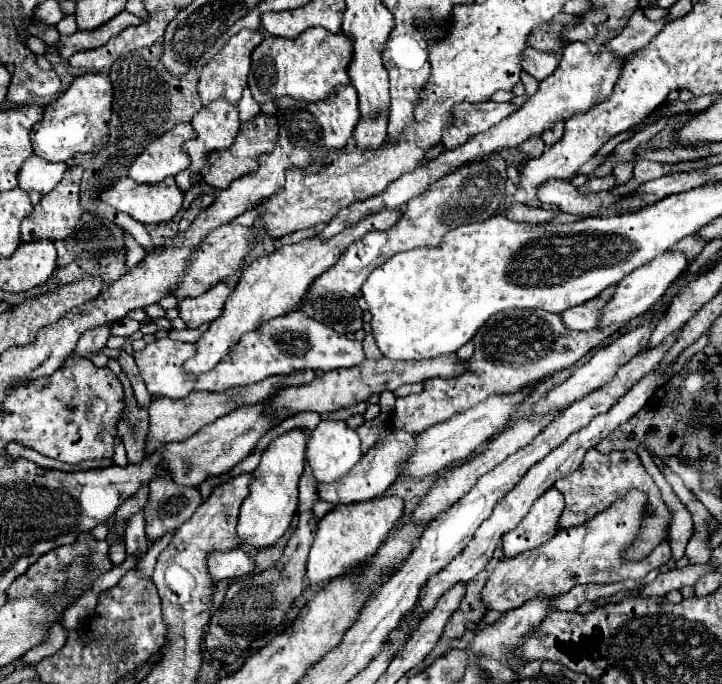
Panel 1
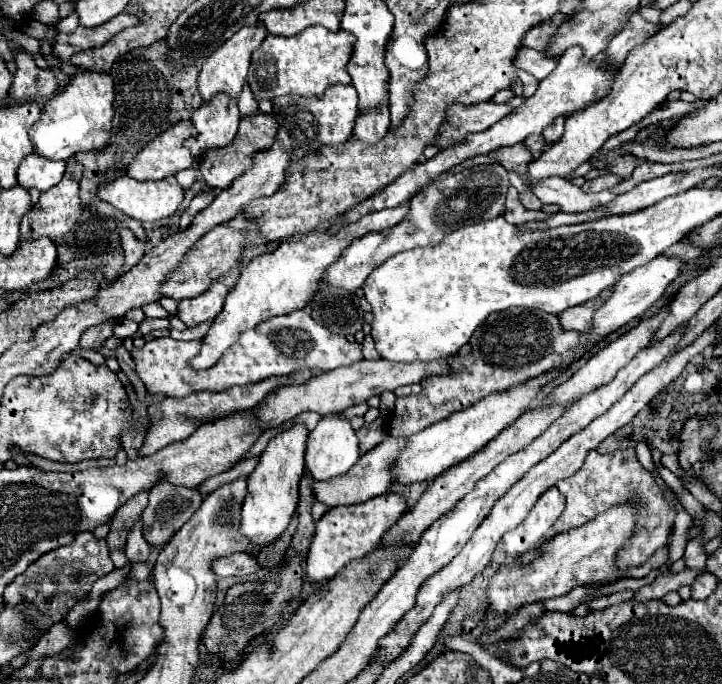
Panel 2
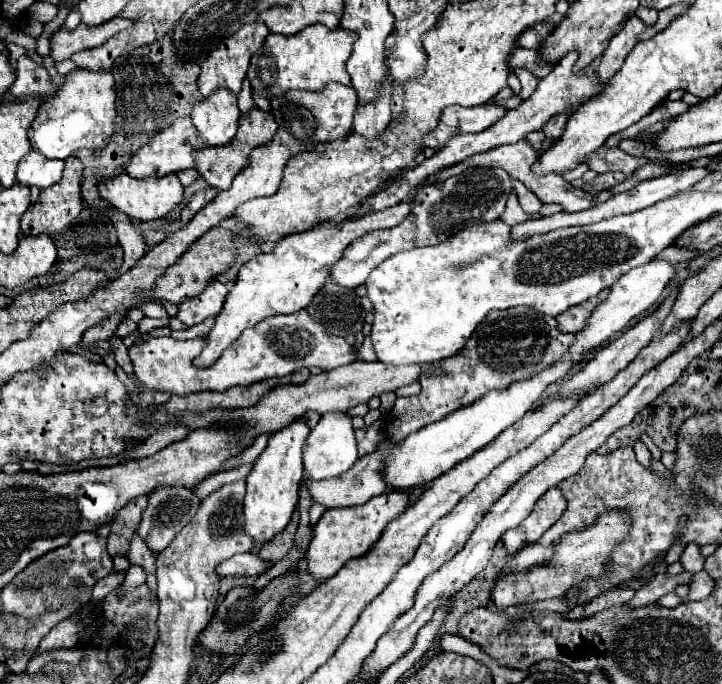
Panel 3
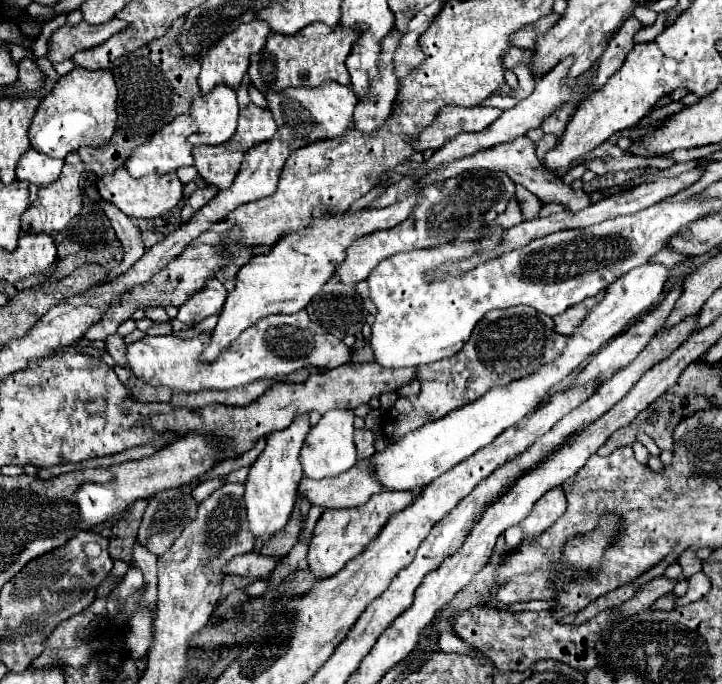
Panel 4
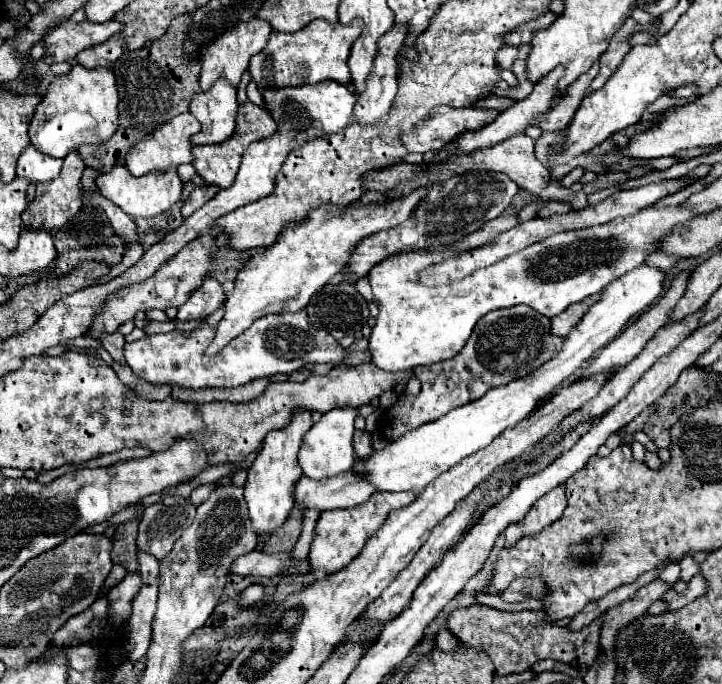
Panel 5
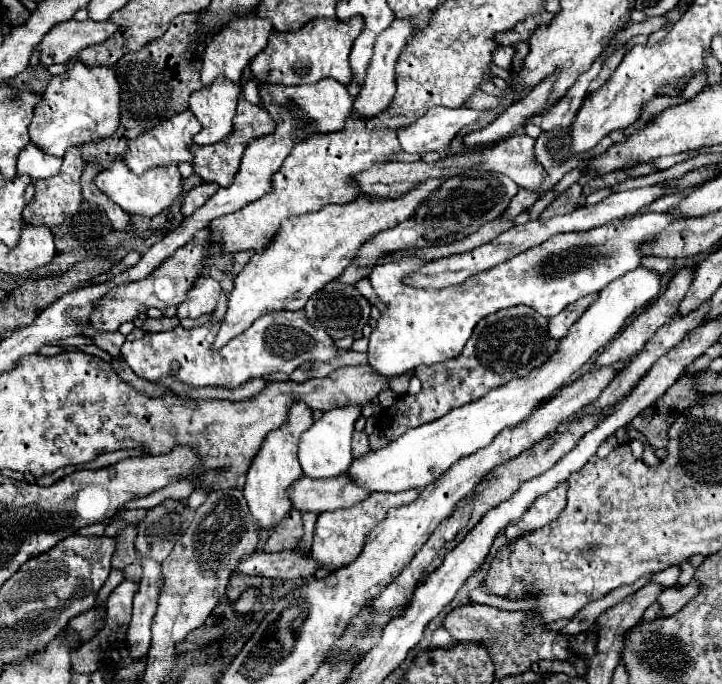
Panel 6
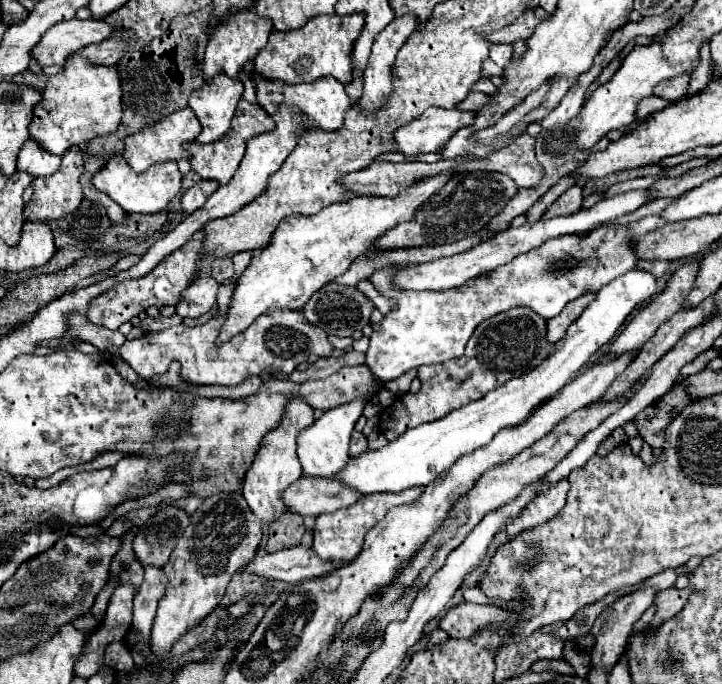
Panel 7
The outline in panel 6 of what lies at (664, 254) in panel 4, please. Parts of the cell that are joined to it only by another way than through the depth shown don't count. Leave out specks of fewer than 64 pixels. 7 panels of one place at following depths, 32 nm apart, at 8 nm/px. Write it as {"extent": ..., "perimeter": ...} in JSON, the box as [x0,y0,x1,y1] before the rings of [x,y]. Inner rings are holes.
{"extent":[640,258,674,276],"perimeter":[[[644,258],[640,266],[652,268],[652,272],[660,272],[660,276],[664,276],[672,268],[672,262],[674,262],[672,258]]]}

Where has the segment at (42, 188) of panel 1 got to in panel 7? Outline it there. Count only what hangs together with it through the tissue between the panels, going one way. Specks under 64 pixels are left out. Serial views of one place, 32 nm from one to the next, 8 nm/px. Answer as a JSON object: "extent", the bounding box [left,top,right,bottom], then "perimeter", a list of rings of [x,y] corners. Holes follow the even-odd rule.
{"extent":[18,138,60,176],"perimeter":[[[28,138],[18,152],[18,170],[30,172],[32,176],[50,176],[60,168],[60,156],[52,156],[52,152],[44,152],[36,140]]]}

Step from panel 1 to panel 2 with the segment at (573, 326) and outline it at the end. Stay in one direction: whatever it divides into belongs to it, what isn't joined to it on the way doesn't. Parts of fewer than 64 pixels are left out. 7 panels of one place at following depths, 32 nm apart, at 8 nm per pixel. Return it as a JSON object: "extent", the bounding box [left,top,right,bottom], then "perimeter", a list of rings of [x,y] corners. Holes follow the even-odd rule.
{"extent":[558,288,610,332],"perimeter":[[[610,288],[604,290],[600,296],[596,296],[596,300],[590,300],[588,304],[580,304],[580,308],[568,308],[568,312],[560,314],[558,320],[560,320],[560,326],[564,330],[576,330],[576,332],[584,332],[592,326],[592,316],[596,312],[596,308],[600,308],[608,296],[610,296]]]}

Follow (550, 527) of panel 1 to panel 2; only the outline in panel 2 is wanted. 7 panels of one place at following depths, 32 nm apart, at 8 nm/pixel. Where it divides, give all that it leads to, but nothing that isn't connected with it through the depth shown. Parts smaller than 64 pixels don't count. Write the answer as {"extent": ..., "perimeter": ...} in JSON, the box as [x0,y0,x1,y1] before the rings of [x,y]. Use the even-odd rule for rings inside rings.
{"extent":[502,488,566,558],"perimeter":[[[550,488],[548,492],[544,492],[530,510],[530,514],[526,516],[526,520],[502,536],[506,554],[516,558],[522,552],[542,544],[542,536],[560,518],[560,514],[564,512],[564,504],[566,500],[558,488]]]}

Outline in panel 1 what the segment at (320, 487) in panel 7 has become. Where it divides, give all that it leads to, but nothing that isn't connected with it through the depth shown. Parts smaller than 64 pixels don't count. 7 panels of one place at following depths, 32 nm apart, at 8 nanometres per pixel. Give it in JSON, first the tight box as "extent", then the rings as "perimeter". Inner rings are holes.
{"extent":[316,430,414,506],"perimeter":[[[402,430],[390,432],[384,440],[380,440],[372,450],[368,450],[362,456],[362,460],[356,464],[356,468],[352,468],[352,472],[348,472],[348,476],[344,476],[344,480],[340,480],[340,484],[318,484],[316,488],[320,492],[320,500],[336,506],[336,504],[364,502],[364,500],[372,500],[372,498],[384,494],[388,490],[388,486],[398,478],[400,466],[406,460],[412,446],[414,446],[412,434],[406,434]]]}

